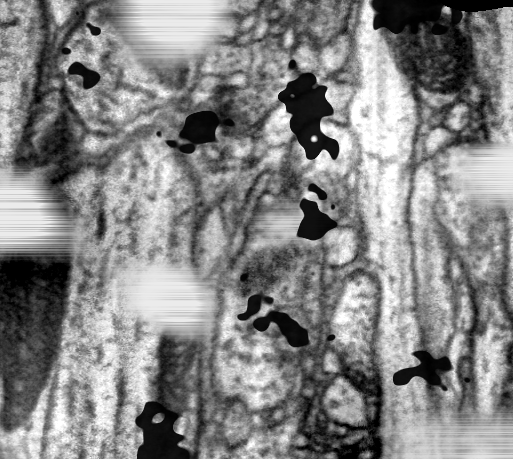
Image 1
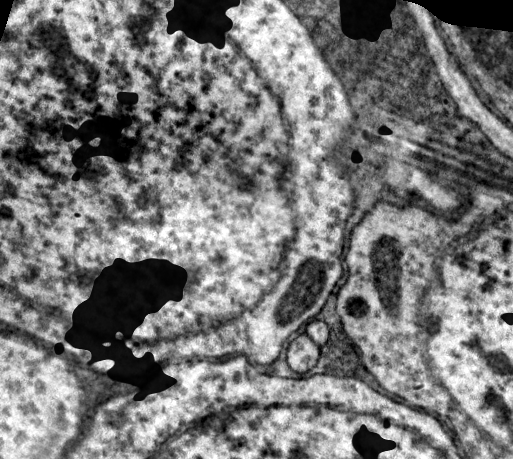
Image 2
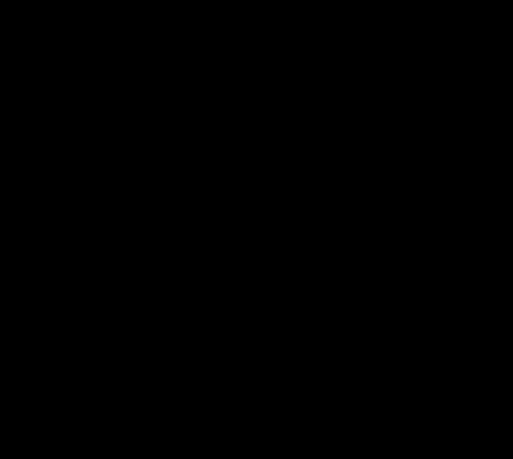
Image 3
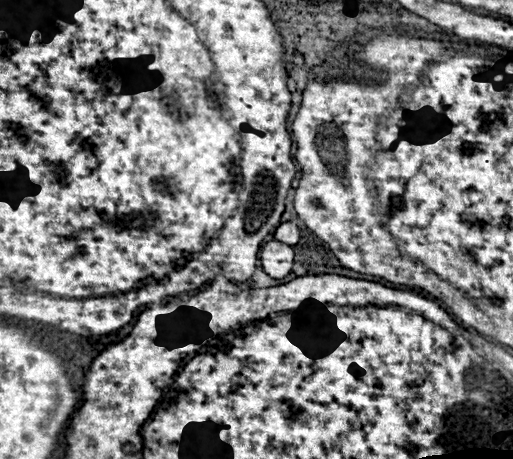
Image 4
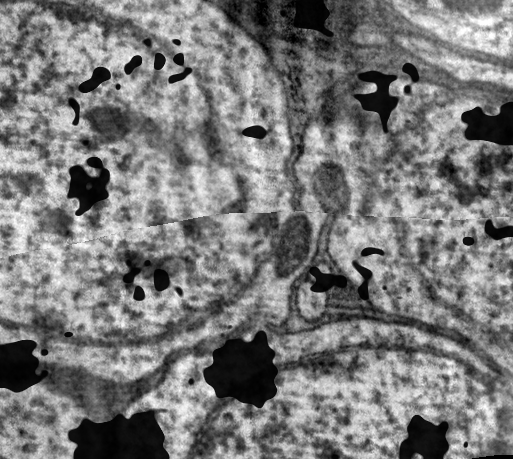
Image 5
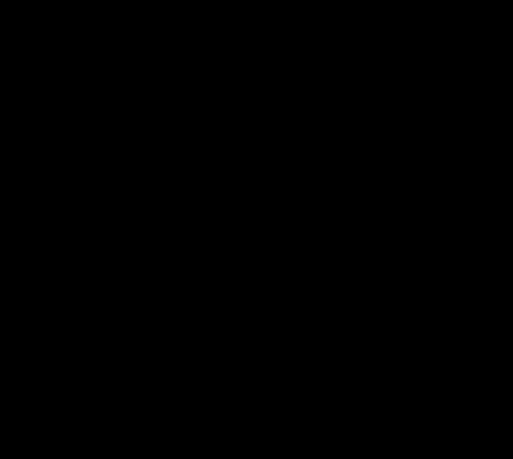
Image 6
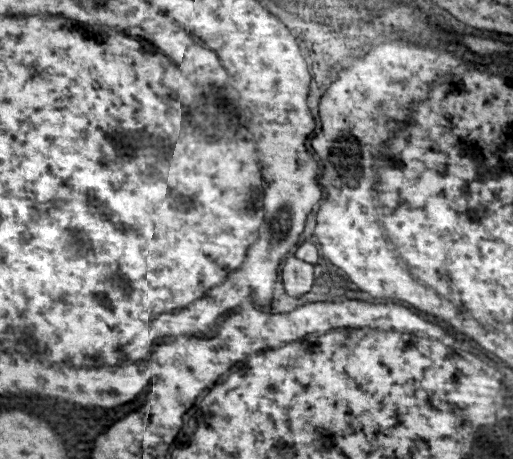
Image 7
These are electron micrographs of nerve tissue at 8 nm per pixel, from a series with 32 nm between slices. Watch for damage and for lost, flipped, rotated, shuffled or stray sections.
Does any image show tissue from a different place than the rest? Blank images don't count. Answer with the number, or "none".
1

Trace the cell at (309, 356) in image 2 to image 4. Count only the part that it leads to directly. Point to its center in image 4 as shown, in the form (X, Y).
(277, 256)

